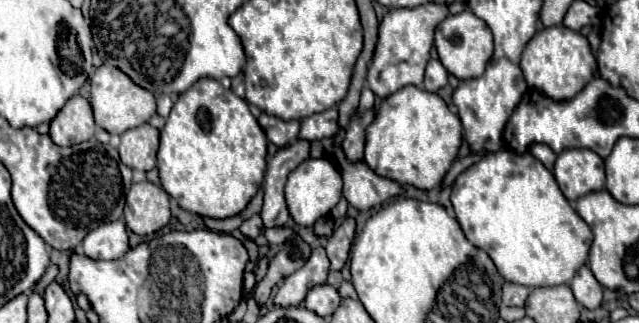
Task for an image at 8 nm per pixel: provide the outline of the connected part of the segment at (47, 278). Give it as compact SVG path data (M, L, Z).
M51 264L39 282L34 286L34 291L40 293L43 291L47 285L49 285L52 281L54 281L55 277L58 274L58 267L54 264Z

